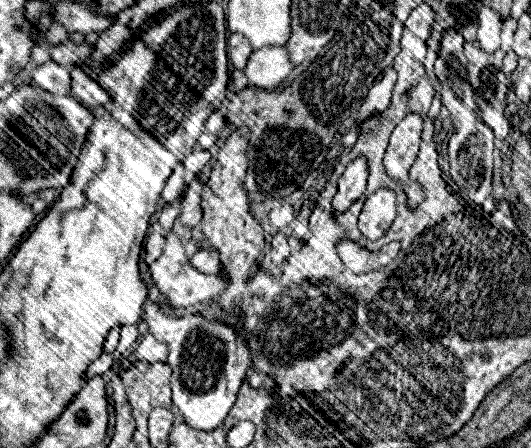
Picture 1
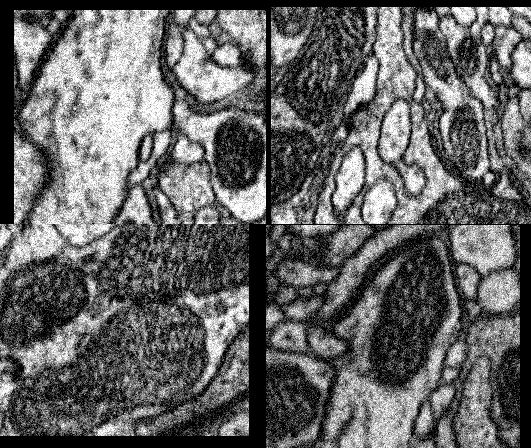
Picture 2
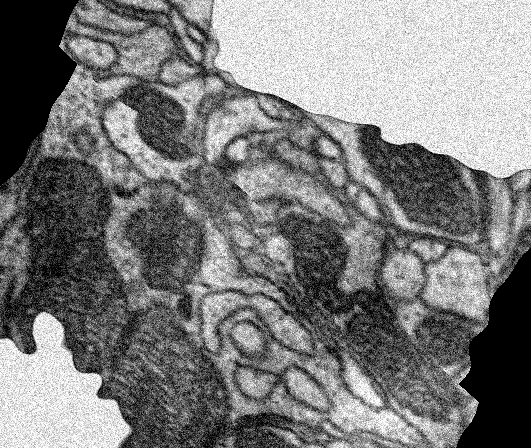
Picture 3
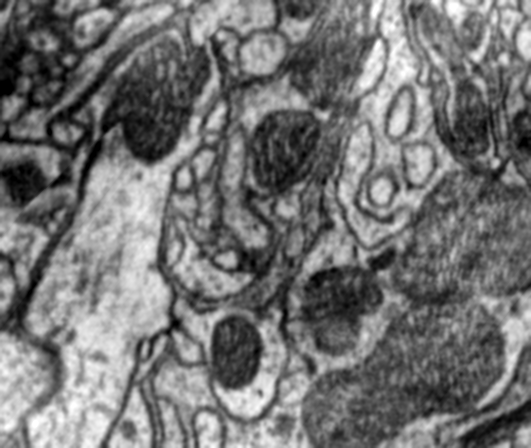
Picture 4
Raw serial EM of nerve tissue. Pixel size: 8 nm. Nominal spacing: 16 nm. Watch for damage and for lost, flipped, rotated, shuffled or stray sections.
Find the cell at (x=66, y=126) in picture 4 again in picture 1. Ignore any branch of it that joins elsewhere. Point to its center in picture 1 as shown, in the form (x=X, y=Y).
(x=85, y=88)

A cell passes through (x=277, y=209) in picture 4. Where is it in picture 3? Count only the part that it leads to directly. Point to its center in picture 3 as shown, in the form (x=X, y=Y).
(x=276, y=246)

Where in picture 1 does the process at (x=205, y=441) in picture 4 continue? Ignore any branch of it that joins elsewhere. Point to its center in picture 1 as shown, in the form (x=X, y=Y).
(x=159, y=422)

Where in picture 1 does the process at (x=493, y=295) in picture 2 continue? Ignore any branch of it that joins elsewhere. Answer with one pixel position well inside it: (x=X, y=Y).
(x=269, y=68)

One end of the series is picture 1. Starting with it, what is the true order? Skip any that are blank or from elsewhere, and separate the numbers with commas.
1, 2, 3, 4

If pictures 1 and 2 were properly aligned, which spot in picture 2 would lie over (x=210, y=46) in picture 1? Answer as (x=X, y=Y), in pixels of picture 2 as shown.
(x=437, y=281)

